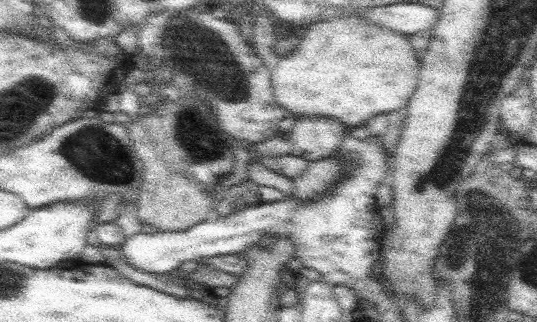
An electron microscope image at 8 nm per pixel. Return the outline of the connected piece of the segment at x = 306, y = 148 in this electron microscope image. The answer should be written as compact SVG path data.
M324 116L303 117L299 119L291 132L282 132L272 135L267 140L262 140L251 144L260 156L281 157L282 155L296 155L304 157L307 161L318 162L325 158L330 158L334 151L343 143L346 137L347 125L336 118Z

